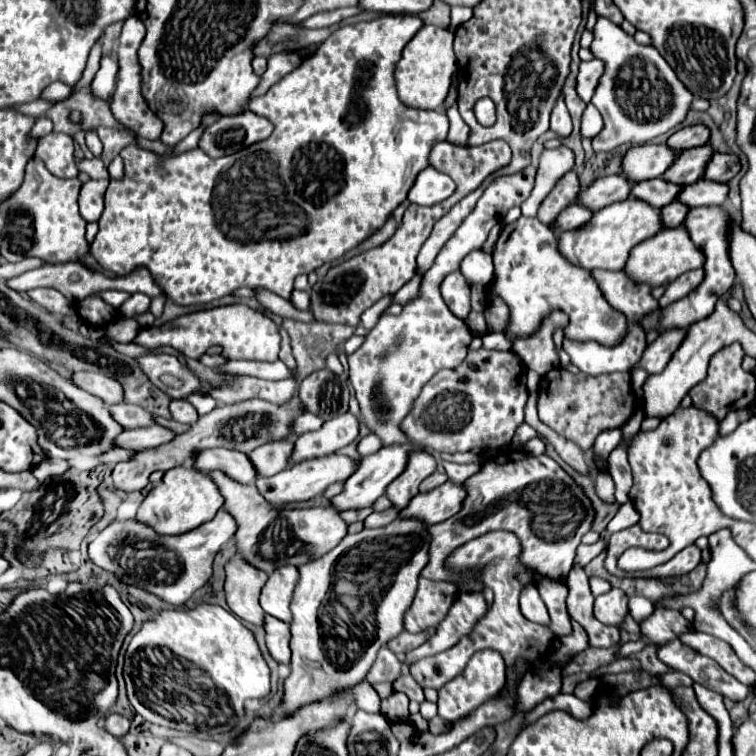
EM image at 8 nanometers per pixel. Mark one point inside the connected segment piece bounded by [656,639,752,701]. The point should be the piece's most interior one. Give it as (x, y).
(675, 654)

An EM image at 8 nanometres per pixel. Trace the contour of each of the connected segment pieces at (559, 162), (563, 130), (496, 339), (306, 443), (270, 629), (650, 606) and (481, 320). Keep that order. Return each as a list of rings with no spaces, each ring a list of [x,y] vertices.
[[[560,145],[558,149],[546,149],[540,157],[540,169],[536,175],[536,185],[532,195],[520,205],[524,217],[536,217],[538,205],[544,201],[544,197],[550,193],[554,183],[568,173],[574,167],[574,153]]]
[[[562,97],[558,99],[554,111],[552,111],[552,121],[550,121],[550,129],[558,135],[558,137],[568,137],[572,131],[572,121],[568,115],[566,105],[562,103]]]
[[[488,333],[486,337],[482,337],[482,341],[484,341],[484,347],[486,347],[486,349],[512,351],[512,343],[508,343],[502,333]]]
[[[346,411],[326,421],[322,429],[312,433],[302,433],[294,441],[294,451],[290,455],[290,461],[296,465],[310,457],[322,457],[350,445],[358,437],[358,425],[360,425],[358,417]]]
[[[266,615],[264,629],[266,629],[266,647],[270,655],[276,659],[276,663],[288,663],[290,661],[290,647],[288,647],[290,625]]]
[[[630,597],[628,599],[628,609],[630,609],[632,617],[638,623],[642,623],[654,611],[654,603],[648,601],[648,599],[644,599],[644,597]]]
[[[471,311],[465,320],[465,323],[471,330],[487,331],[488,326],[484,317],[484,313]]]

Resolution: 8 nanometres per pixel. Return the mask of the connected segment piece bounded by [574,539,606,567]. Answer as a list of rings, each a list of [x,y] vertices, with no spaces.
[[[600,539],[600,541],[596,541],[594,545],[584,545],[584,543],[580,543],[578,549],[576,549],[574,563],[580,565],[580,567],[584,567],[584,565],[590,563],[590,561],[598,555],[598,551],[602,551],[604,547],[606,547],[606,539]]]

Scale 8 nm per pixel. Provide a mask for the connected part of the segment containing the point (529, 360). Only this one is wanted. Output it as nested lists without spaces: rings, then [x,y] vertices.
[[[552,311],[542,319],[542,325],[528,337],[514,339],[514,353],[522,359],[528,369],[534,369],[538,375],[558,367],[558,355],[552,335],[557,328],[569,324],[569,317],[564,311]]]

